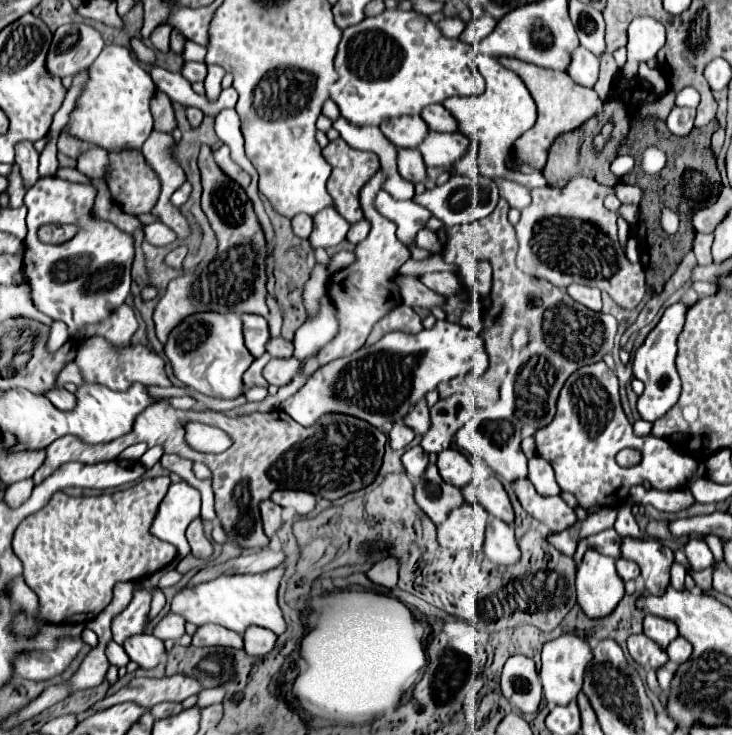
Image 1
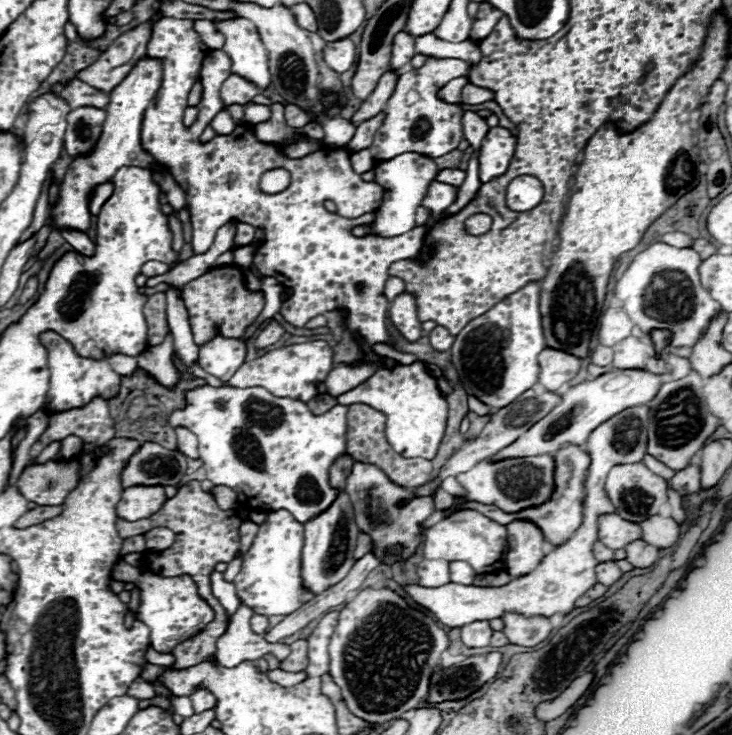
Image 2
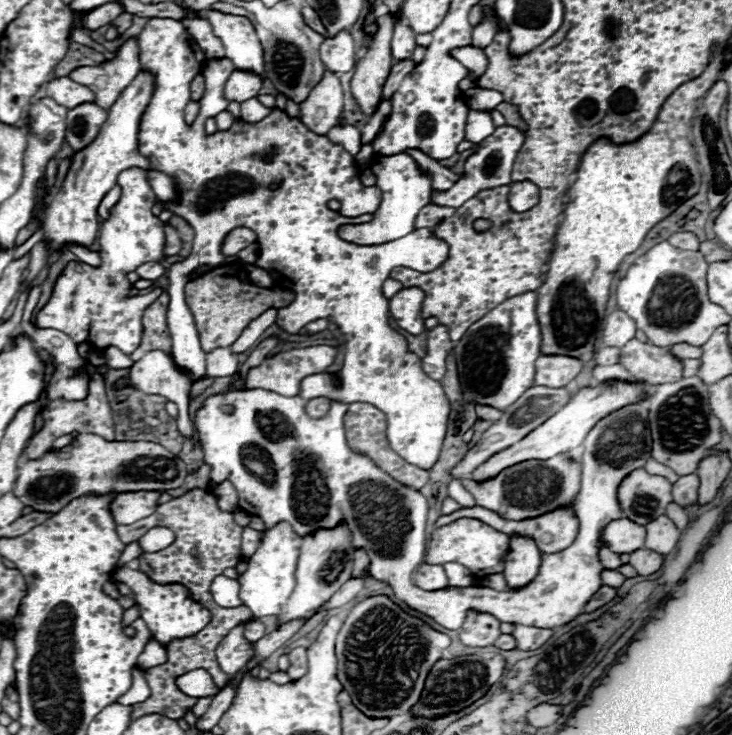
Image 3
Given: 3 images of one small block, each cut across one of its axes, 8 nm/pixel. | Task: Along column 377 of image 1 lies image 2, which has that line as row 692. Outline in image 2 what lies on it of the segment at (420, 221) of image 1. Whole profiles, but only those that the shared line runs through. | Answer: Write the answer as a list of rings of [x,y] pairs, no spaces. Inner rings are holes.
[[[196,690],[192,696],[190,696],[192,704],[194,704],[194,712],[200,714],[208,708],[212,708],[216,704],[216,696],[212,696],[208,690]]]

